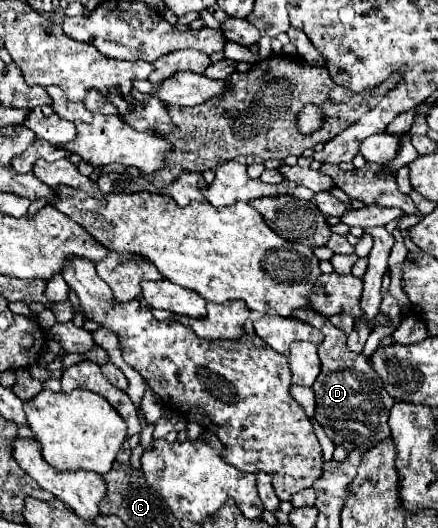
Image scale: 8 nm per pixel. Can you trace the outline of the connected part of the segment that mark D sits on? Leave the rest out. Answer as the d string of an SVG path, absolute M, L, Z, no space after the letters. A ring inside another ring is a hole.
M304 307L294 313L296 319L316 327L322 331L324 341L318 345L318 357L320 357L320 375L316 377L312 389L316 393L316 411L314 417L324 427L326 435L334 441L334 445L342 445L346 451L352 449L352 445L360 445L360 449L372 449L380 441L384 441L390 435L388 429L388 417L390 409L394 405L392 397L384 391L384 385L376 373L372 373L372 367L368 365L368 357L360 353L352 353L346 347L346 335L336 329L322 313ZM356 411L356 417L350 417Z

